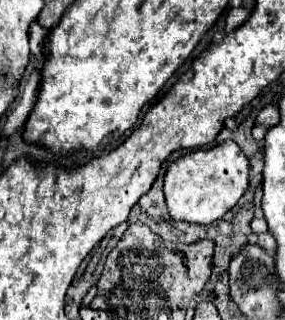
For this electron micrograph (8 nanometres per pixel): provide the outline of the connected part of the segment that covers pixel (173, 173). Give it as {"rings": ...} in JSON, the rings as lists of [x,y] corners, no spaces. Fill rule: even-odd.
{"rings":[[[223,141],[209,149],[197,149],[171,161],[165,173],[165,201],[173,221],[211,225],[221,219],[249,187],[249,159],[235,141]]]}

